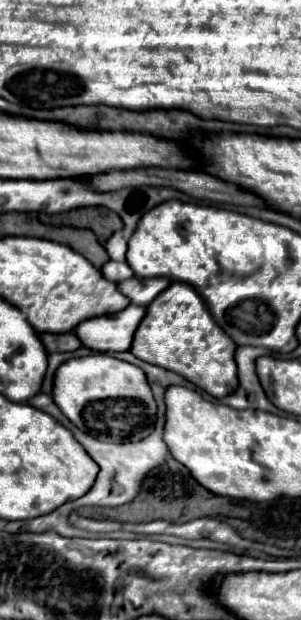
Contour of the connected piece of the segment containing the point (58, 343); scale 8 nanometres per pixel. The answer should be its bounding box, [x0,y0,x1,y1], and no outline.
[41,334,81,352]

